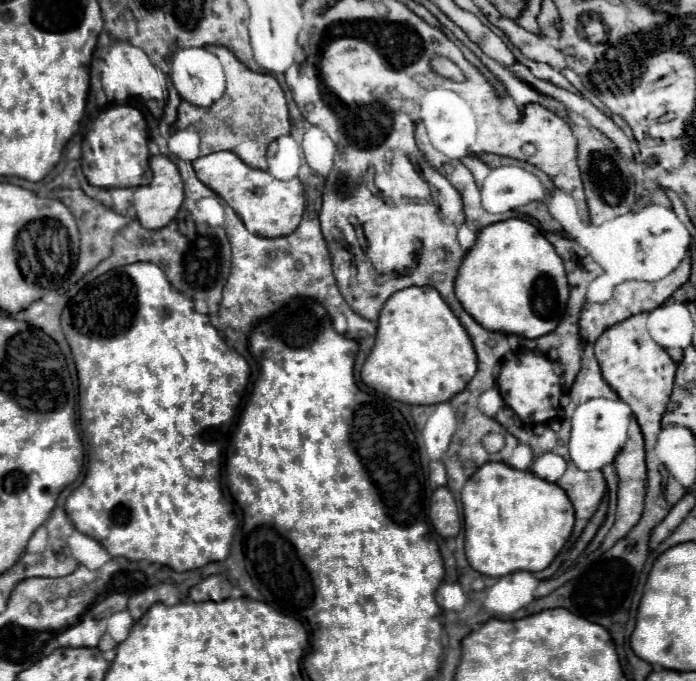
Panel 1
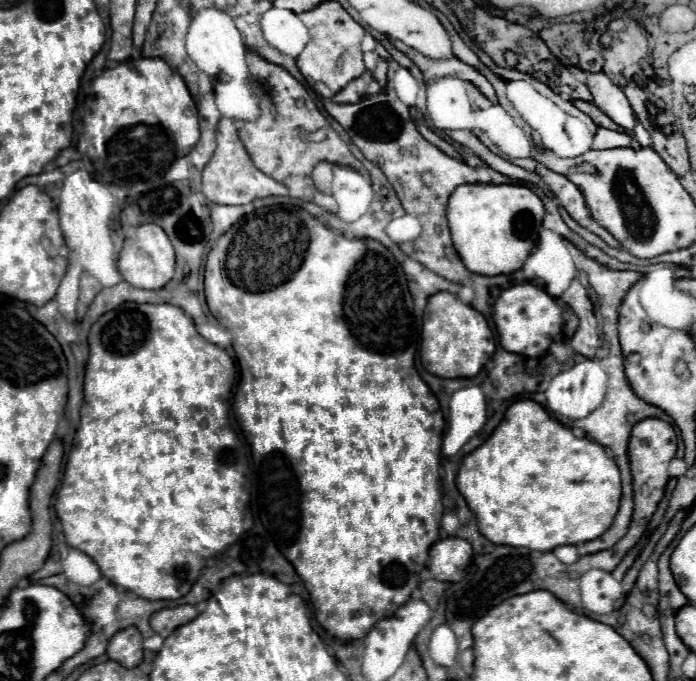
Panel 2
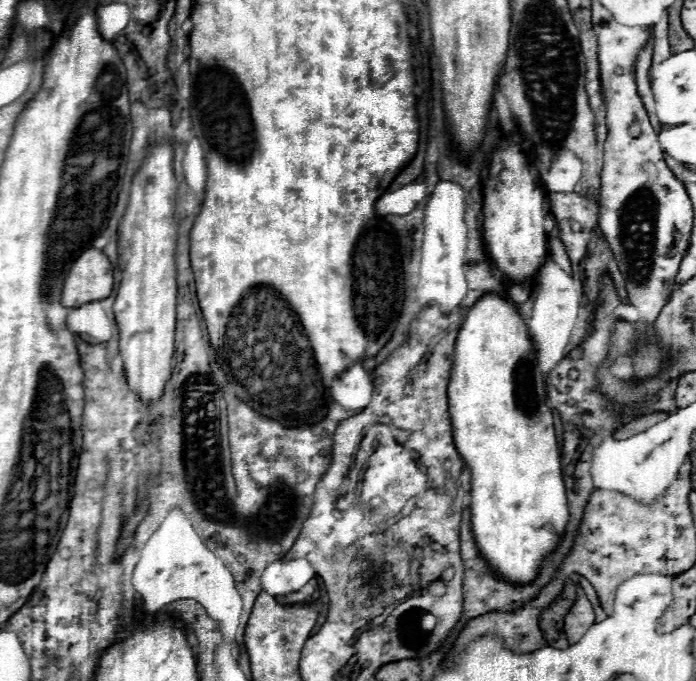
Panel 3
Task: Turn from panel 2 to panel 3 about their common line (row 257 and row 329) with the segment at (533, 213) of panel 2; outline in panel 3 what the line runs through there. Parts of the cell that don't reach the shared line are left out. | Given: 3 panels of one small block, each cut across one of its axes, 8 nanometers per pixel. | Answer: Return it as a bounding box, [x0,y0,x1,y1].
[448,292,568,582]

